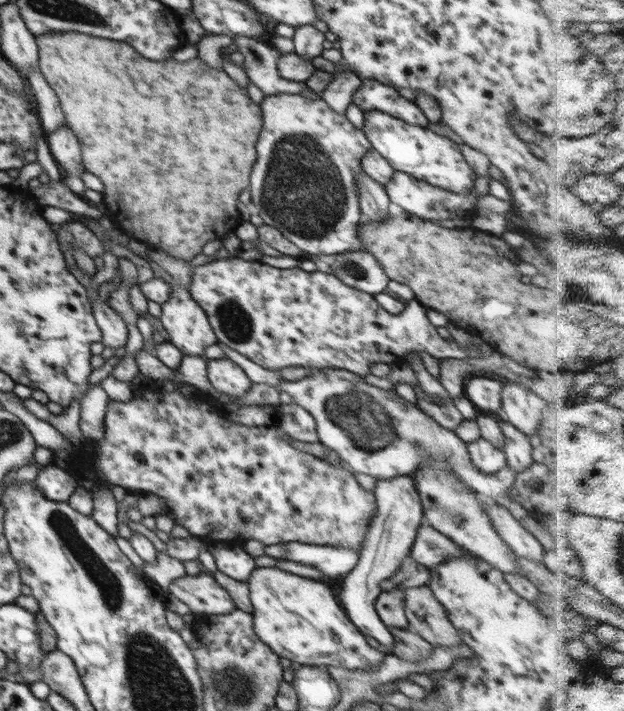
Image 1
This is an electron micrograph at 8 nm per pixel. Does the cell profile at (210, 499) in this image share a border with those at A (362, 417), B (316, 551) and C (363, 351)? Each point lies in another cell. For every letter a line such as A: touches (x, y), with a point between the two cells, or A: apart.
A: touches (349, 468)
B: touches (314, 544)
C: apart

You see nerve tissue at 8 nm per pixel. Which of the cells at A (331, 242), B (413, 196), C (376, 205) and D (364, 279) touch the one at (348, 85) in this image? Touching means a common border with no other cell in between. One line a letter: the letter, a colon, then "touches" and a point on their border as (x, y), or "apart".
A: touches (331, 107)
B: apart
C: apart
D: apart

